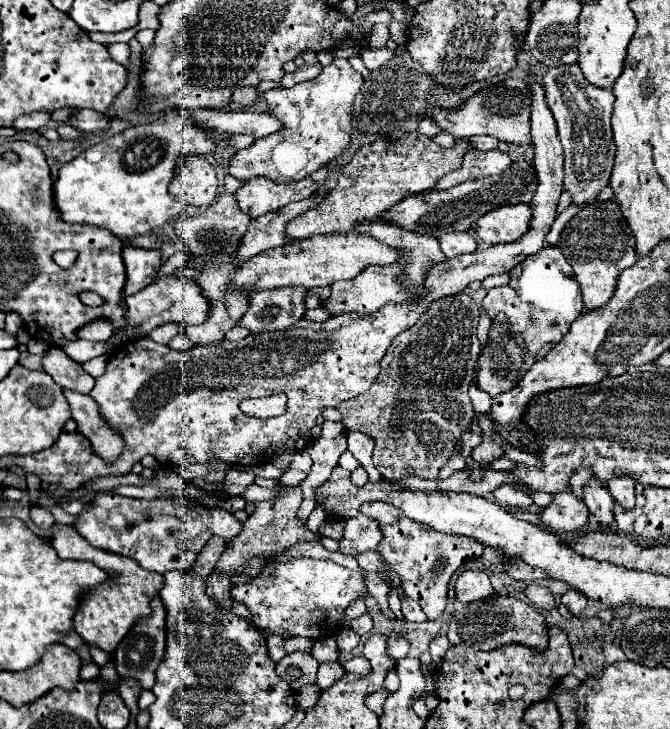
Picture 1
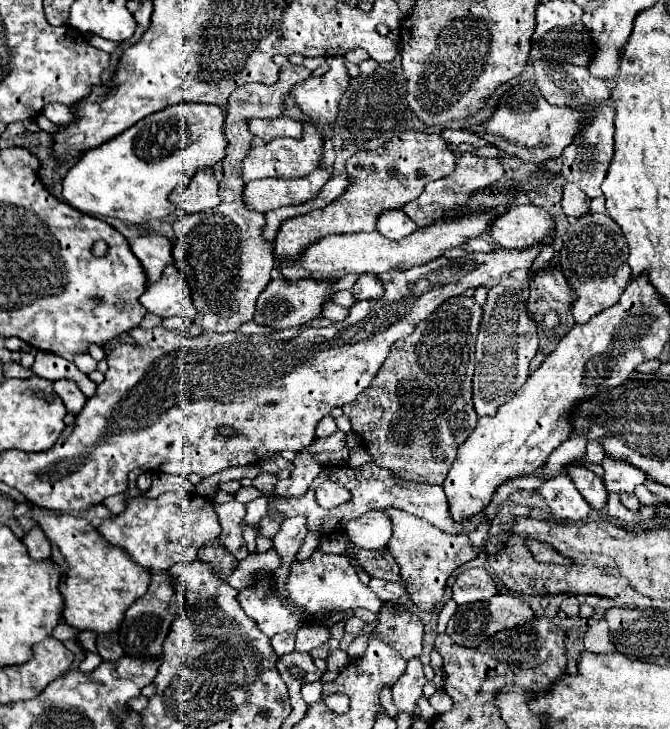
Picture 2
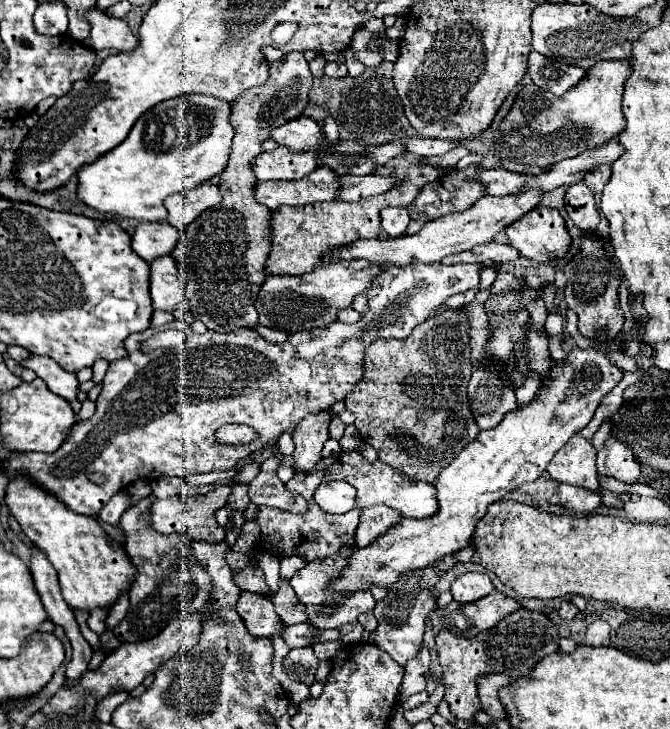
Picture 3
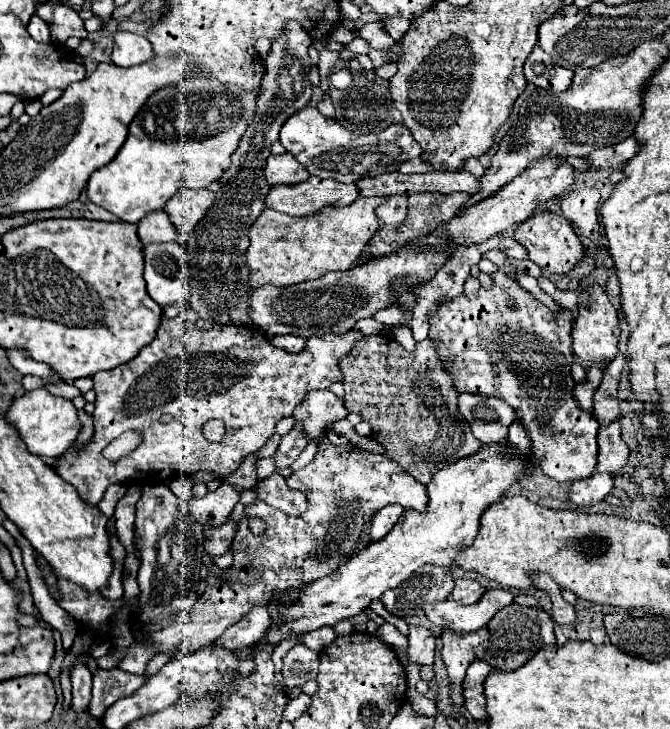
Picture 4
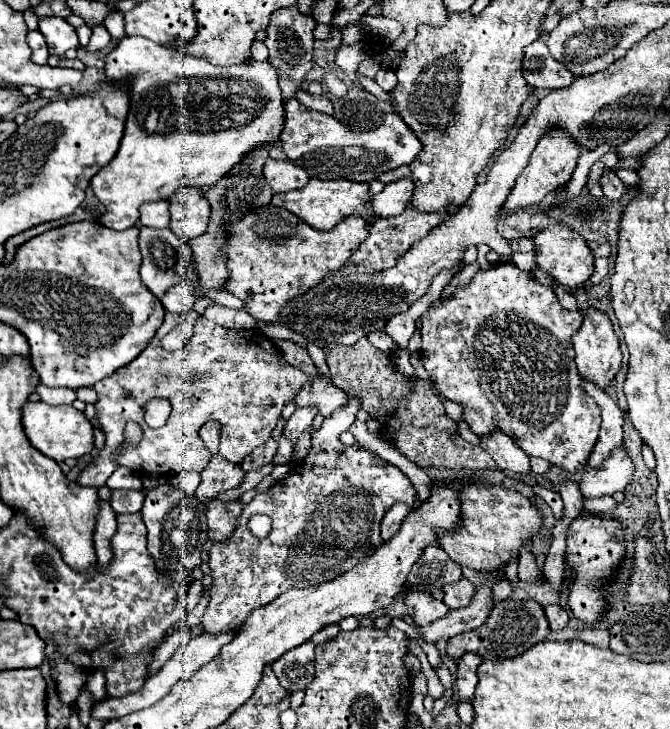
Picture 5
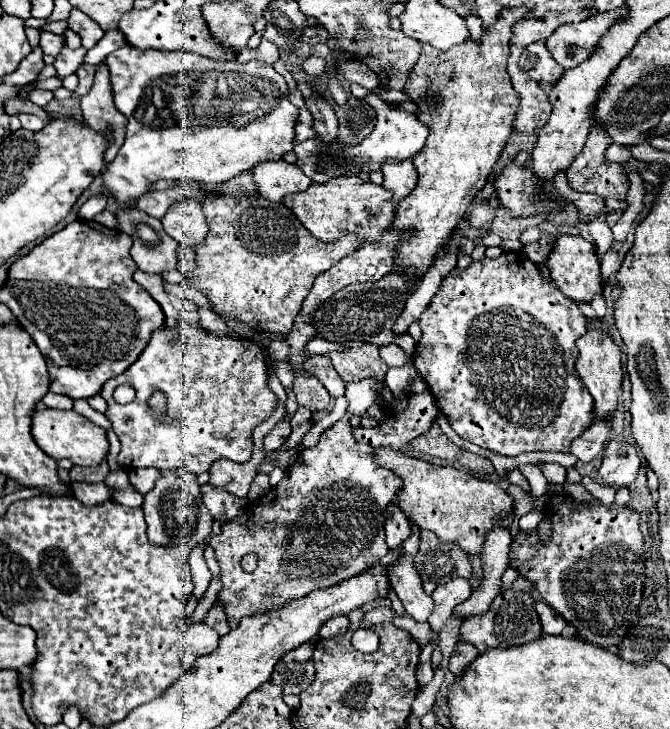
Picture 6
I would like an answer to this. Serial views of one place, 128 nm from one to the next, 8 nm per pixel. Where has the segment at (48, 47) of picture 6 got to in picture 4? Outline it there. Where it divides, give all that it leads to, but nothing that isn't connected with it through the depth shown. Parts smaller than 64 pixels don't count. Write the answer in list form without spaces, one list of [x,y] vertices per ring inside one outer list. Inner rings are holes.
[[[44,2],[36,6],[36,14],[52,24],[52,42],[56,44],[64,44],[70,36],[76,36],[80,40],[88,36],[78,12],[62,6],[60,2]]]

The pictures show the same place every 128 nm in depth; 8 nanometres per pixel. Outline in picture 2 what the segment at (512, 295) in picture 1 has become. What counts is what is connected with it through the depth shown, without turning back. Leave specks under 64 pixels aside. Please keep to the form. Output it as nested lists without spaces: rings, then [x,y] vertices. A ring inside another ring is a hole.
[[[546,268],[536,272],[532,284],[530,284],[530,300],[528,308],[536,322],[544,318],[548,310],[556,310],[560,314],[560,320],[566,322],[566,312],[572,306],[576,294],[572,288],[568,288],[568,282],[560,268]]]

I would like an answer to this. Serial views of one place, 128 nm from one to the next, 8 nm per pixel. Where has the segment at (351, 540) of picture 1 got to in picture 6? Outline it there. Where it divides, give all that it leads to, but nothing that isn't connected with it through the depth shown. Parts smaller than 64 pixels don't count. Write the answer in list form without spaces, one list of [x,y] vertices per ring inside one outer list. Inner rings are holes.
[[[390,504],[386,512],[390,512],[386,518],[386,544],[390,550],[394,550],[412,534],[412,528],[406,514],[396,504]]]

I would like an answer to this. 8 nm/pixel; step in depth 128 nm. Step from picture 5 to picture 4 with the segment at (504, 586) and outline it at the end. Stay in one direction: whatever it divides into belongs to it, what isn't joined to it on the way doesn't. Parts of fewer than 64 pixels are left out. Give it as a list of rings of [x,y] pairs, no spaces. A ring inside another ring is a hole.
[[[492,588],[486,590],[480,602],[472,606],[456,604],[454,600],[444,600],[436,604],[424,604],[426,618],[444,630],[454,632],[474,632],[488,624],[488,620],[504,606],[514,602],[514,594],[504,588]]]

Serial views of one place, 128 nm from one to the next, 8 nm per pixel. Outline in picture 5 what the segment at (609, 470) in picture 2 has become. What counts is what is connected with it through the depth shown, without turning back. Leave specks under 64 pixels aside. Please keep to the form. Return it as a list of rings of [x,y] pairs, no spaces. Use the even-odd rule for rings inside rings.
[[[582,380],[582,386],[596,400],[596,404],[600,406],[600,412],[602,412],[600,436],[592,448],[592,456],[588,456],[588,466],[598,468],[610,456],[610,452],[622,444],[624,420],[622,420],[622,410],[608,394],[604,394],[604,390],[600,390],[598,386],[594,386],[588,380]]]

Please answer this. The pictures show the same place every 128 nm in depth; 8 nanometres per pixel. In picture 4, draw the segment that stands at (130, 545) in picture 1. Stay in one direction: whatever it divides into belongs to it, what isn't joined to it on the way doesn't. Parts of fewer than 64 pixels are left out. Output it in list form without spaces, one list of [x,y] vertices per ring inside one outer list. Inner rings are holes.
[[[294,424],[294,428],[282,436],[282,442],[276,450],[276,468],[286,468],[290,466],[300,452],[306,448],[308,438],[304,436],[304,428],[300,428],[300,424]],[[278,472],[264,478],[258,484],[258,500],[264,500],[266,504],[270,504],[286,514],[292,514],[292,516],[300,516],[308,508],[308,500],[304,498],[304,494],[290,490],[286,486],[286,480]],[[221,483],[212,492],[208,492],[204,498],[192,498],[186,502],[188,514],[194,516],[204,526],[220,526],[224,524],[239,501],[240,495],[236,487]]]

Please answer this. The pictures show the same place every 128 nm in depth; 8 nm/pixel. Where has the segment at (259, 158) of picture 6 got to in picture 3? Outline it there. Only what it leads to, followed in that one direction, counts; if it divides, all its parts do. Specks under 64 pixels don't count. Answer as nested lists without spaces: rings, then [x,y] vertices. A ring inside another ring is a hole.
[[[90,10],[88,20],[92,24],[90,36],[88,36],[88,46],[92,50],[104,50],[104,48],[114,48],[118,52],[130,52],[136,50],[138,38],[130,32],[128,24],[120,18],[112,18],[102,10]],[[188,94],[188,96],[178,96],[160,102],[138,118],[128,138],[120,146],[100,156],[94,164],[80,168],[78,198],[98,212],[118,214],[134,220],[162,222],[168,218],[168,210],[164,208],[166,196],[192,190],[200,186],[200,182],[210,180],[212,176],[220,174],[226,168],[232,148],[232,138],[234,138],[234,128],[230,124],[230,102],[204,94]]]

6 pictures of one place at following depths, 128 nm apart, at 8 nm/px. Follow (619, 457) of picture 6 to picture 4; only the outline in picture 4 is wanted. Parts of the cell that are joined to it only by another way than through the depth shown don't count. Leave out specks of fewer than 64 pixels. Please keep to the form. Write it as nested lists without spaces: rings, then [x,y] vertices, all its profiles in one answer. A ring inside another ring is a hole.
[[[594,472],[588,480],[578,480],[572,484],[568,500],[576,506],[594,506],[602,502],[614,488],[614,476]]]

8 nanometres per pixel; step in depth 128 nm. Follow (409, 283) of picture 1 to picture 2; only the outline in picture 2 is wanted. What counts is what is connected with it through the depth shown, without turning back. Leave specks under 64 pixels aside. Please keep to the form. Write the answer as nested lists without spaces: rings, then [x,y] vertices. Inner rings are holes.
[[[388,210],[382,212],[378,218],[378,232],[390,240],[400,240],[418,230],[418,226],[402,212],[402,210]],[[362,274],[356,282],[356,286],[352,288],[356,300],[376,300],[384,294],[382,284],[376,280],[374,274]]]

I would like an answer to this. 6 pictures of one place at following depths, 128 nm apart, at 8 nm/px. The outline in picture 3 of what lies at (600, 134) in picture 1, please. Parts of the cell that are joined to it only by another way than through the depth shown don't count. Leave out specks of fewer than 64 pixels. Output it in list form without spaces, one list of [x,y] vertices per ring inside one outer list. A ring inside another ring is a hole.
[[[532,50],[528,60],[528,74],[532,82],[542,90],[550,91],[556,96],[566,94],[572,86],[576,86],[584,78],[584,70],[578,66],[568,66],[554,62],[540,52]],[[604,164],[604,166],[598,166],[594,172],[588,172],[584,178],[584,184],[588,188],[592,188],[594,192],[602,192],[604,184],[610,180],[610,176],[612,176],[612,168],[608,164]]]

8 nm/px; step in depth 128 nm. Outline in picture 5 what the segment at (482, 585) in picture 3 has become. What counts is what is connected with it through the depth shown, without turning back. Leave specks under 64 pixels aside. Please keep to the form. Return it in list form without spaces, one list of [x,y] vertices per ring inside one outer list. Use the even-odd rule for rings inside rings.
[[[462,578],[458,582],[452,582],[452,584],[446,584],[442,588],[442,602],[448,606],[448,608],[464,608],[470,604],[472,596],[474,596],[474,586]]]

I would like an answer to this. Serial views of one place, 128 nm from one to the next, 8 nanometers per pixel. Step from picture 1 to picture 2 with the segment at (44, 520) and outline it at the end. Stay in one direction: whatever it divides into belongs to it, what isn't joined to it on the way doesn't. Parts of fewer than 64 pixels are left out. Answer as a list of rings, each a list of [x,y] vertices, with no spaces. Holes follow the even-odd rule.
[[[34,526],[22,540],[28,548],[28,554],[32,554],[32,560],[48,560],[50,558],[50,542],[46,540],[44,532]]]

